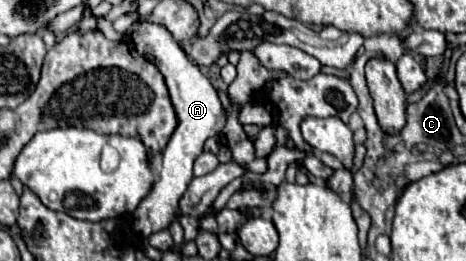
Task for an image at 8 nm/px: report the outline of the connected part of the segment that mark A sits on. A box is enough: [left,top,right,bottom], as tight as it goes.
[127,22,227,240]

